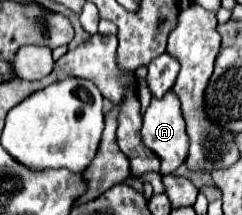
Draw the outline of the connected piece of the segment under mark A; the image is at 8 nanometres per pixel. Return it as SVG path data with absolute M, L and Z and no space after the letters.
M172 90L164 94L164 98L154 98L144 114L142 130L140 130L142 142L148 150L152 150L160 158L160 174L172 174L180 164L184 164L188 156L188 134L186 134L186 122L180 112L180 100Z

